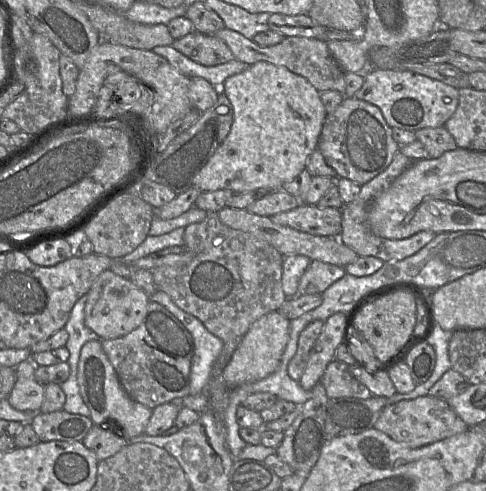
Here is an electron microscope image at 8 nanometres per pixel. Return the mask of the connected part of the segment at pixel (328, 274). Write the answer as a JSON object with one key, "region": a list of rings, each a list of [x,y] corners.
{"region":[[[312,260],[299,281],[297,295],[323,294],[345,274],[345,267]]]}

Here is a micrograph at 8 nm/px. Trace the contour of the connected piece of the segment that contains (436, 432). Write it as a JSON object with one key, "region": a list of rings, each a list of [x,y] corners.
{"region":[[[428,395],[412,400],[401,400],[386,406],[374,423],[374,428],[382,431],[394,441],[411,448],[429,445],[469,429],[467,424],[450,407],[447,400]]]}

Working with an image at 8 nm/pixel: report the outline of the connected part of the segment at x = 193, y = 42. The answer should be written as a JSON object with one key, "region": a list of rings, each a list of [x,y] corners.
{"region":[[[193,31],[175,39],[174,49],[203,66],[216,66],[235,59],[229,47],[215,35],[206,35]]]}

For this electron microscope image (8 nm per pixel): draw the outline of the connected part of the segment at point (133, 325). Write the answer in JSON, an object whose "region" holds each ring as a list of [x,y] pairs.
{"region":[[[110,270],[102,272],[87,293],[84,309],[84,325],[102,340],[122,337],[136,329],[143,321],[149,297],[130,279],[125,279]]]}

